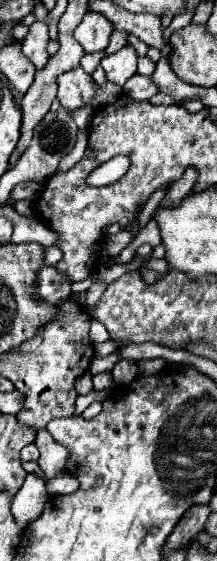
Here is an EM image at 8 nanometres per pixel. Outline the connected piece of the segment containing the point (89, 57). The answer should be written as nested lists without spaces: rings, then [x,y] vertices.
[[[104,51],[94,52],[93,54],[85,54],[80,61],[80,65],[86,71],[86,73],[92,75],[104,56]]]

